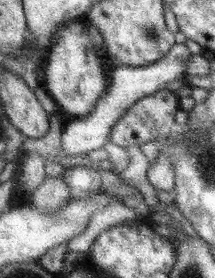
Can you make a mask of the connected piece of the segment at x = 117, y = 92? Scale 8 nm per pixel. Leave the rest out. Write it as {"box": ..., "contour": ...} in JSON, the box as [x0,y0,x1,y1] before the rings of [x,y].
{"box":[62,43,193,156],"contour":[[[176,43],[161,59],[146,66],[116,66],[109,73],[110,85],[107,92],[97,102],[97,106],[89,115],[76,117],[62,130],[63,153],[69,156],[87,155],[95,149],[101,149],[108,142],[108,137],[114,123],[117,123],[123,114],[139,99],[166,89],[167,84],[187,76],[186,63],[193,57],[184,43]]]}

